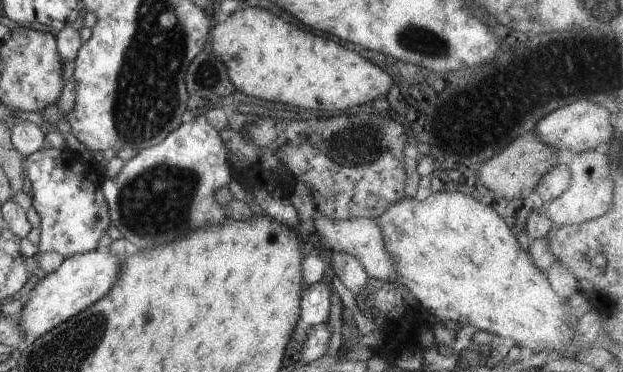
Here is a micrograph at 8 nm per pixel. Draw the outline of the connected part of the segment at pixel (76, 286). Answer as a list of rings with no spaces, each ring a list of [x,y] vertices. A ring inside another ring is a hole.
[[[97,249],[86,254],[65,258],[63,263],[40,279],[24,298],[20,313],[19,327],[25,335],[41,337],[53,327],[76,316],[80,311],[100,300],[113,287],[120,272],[121,258],[107,253],[107,249]]]

